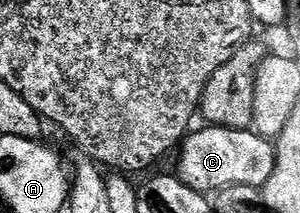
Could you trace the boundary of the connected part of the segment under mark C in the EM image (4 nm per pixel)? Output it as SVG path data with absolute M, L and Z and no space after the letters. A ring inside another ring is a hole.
M209 124L201 128L203 130L187 133L177 151L176 174L184 184L188 184L188 188L210 196L229 186L261 188L268 184L268 178L276 168L276 146L271 139L261 138L253 129L237 130Z

